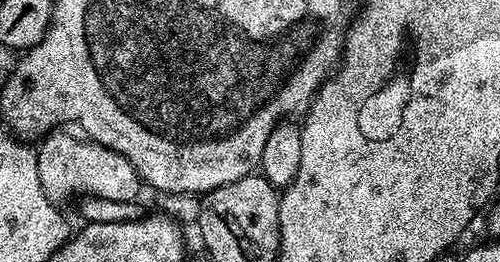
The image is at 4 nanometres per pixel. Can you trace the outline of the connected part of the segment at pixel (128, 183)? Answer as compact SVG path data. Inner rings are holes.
M56 129L46 136L38 144L37 169L41 176L41 189L45 189L45 197L53 201L56 205L63 205L66 199L74 200L76 197L105 197L105 201L125 201L126 203L138 200L141 180L137 169L121 153L109 149L100 143L93 143L86 137L78 134L66 135L68 132L63 129Z

